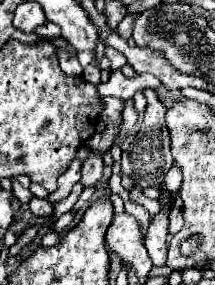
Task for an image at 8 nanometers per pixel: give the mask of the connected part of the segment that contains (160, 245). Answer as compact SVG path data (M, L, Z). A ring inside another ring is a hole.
M161 200L161 204L163 204L163 212L153 218L153 222L149 224L149 230L147 230L147 238L145 238L145 246L149 250L153 266L165 266L165 260L167 260L169 220L165 216L165 202Z

